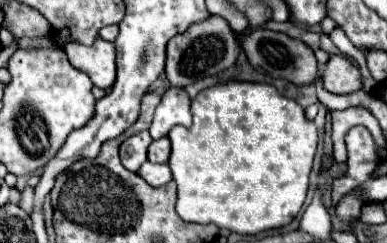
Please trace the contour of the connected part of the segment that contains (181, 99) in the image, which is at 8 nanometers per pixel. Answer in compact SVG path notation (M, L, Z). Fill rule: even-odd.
M170 87L156 107L154 121L150 125L150 135L152 139L160 139L166 137L174 125L188 125L188 123L192 123L190 97L184 89Z

